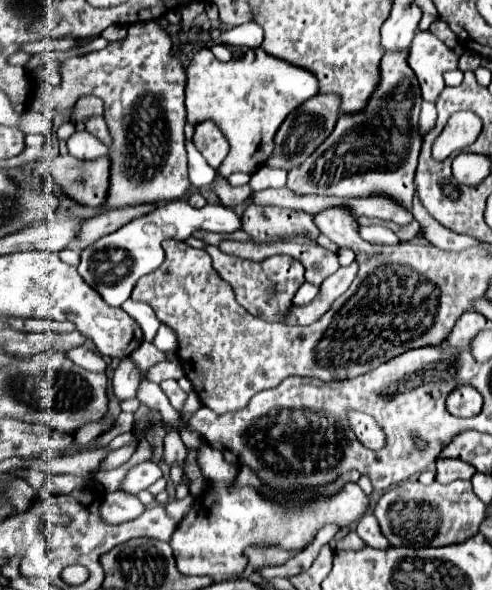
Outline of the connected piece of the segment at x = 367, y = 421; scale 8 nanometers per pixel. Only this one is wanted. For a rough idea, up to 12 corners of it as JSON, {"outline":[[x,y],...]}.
{"outline":[[350,413],[350,427],[370,449],[384,445],[384,433],[370,415]]}

